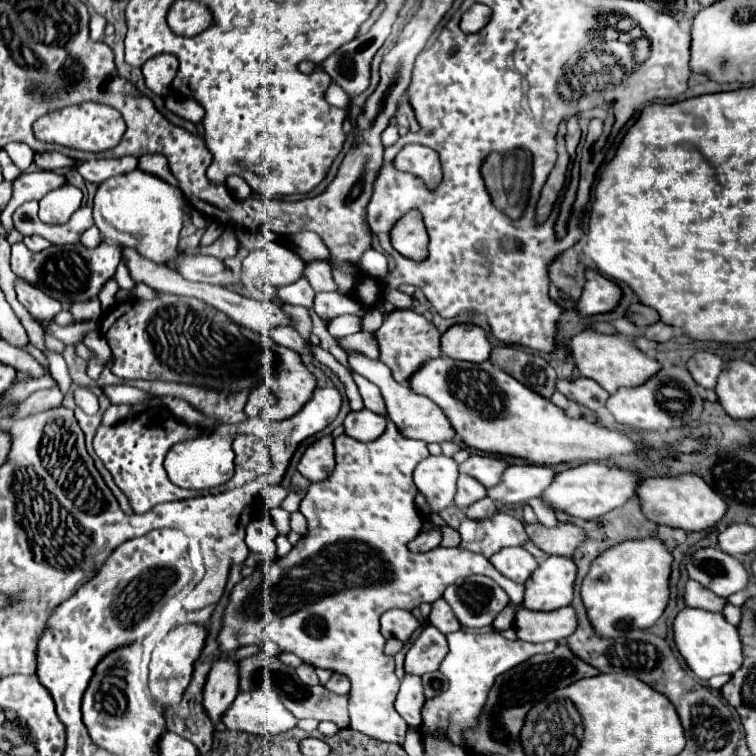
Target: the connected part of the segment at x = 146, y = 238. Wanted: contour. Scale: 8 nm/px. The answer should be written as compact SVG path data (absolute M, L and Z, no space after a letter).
M135 169L127 175L109 177L97 187L95 201L93 201L93 219L99 227L103 239L111 243L119 243L121 247L135 249L141 257L167 263L177 255L179 231L183 227L183 207L185 197L175 185Z

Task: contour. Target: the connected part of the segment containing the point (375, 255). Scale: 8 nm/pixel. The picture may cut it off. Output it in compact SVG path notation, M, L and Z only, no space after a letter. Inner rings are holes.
M369 249L363 253L363 259L359 263L361 271L367 275L367 277L373 277L377 281L385 279L387 275L387 257L375 249Z

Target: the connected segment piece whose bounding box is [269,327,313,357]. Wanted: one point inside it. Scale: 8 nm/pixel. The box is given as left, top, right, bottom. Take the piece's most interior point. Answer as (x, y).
(286, 336)

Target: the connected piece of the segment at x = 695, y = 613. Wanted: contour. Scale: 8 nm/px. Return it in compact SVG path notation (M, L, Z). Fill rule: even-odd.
M685 607L673 623L673 633L679 653L699 679L711 679L713 675L723 675L723 673L733 675L743 663L739 631L721 613Z

